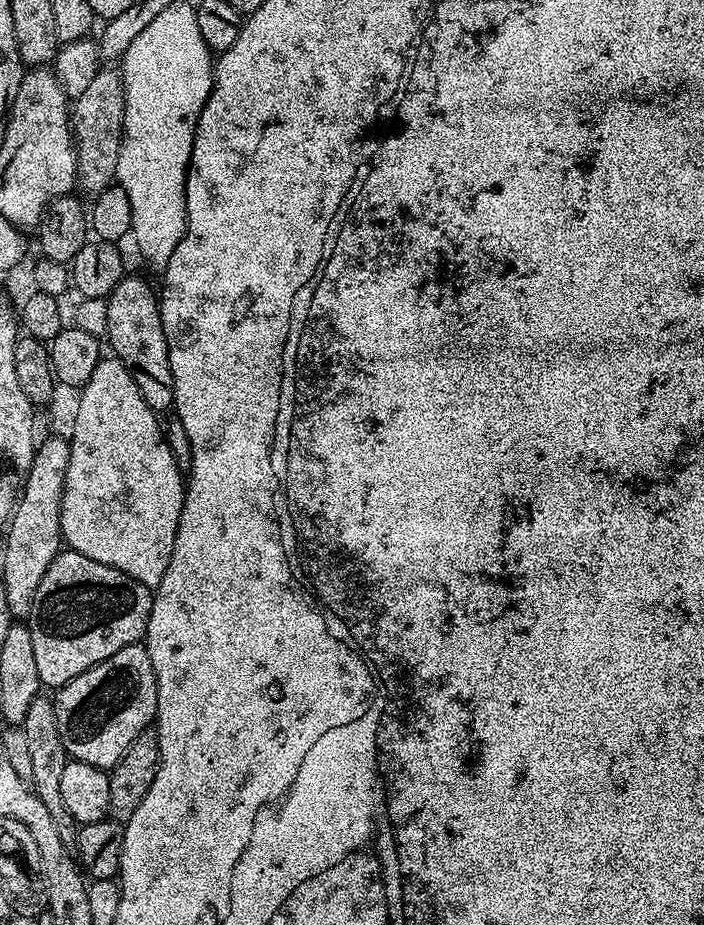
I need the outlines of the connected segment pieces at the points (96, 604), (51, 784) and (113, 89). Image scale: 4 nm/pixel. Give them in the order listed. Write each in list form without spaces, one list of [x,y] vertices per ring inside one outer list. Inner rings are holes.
[[[61,550],[50,562],[50,570],[42,574],[32,613],[26,617],[41,685],[58,690],[118,650],[141,643],[150,622],[152,593],[142,582],[94,562],[86,554]]]
[[[41,694],[30,702],[30,710],[26,710],[26,718],[23,722],[24,733],[30,749],[30,763],[32,766],[32,778],[30,787],[38,798],[42,798],[42,806],[54,818],[54,826],[58,826],[58,834],[62,834],[62,842],[71,845],[78,831],[71,814],[66,810],[66,802],[62,802],[62,770],[66,770],[70,759],[67,750],[62,746],[62,738],[58,734],[58,718],[56,717],[56,705],[47,695]]]
[[[106,66],[96,73],[96,77],[70,108],[70,123],[76,150],[76,181],[78,188],[94,198],[102,190],[113,187],[120,153],[120,139],[124,137],[124,77],[115,67]]]

